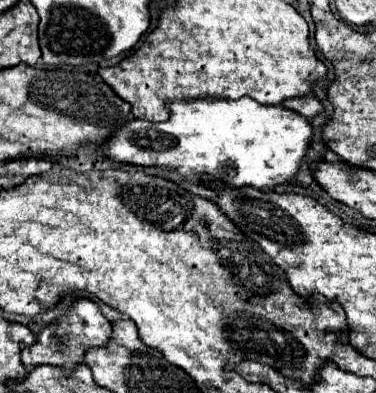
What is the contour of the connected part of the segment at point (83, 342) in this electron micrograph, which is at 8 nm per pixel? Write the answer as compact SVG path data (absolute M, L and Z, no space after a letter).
M80 297L80 299L72 301L72 307L68 309L68 313L62 319L48 323L38 333L34 345L22 349L22 363L26 365L26 369L30 369L34 365L58 365L70 373L70 369L74 369L76 363L84 361L84 351L88 347L106 345L110 335L112 335L110 321L100 313L98 305L90 299Z

